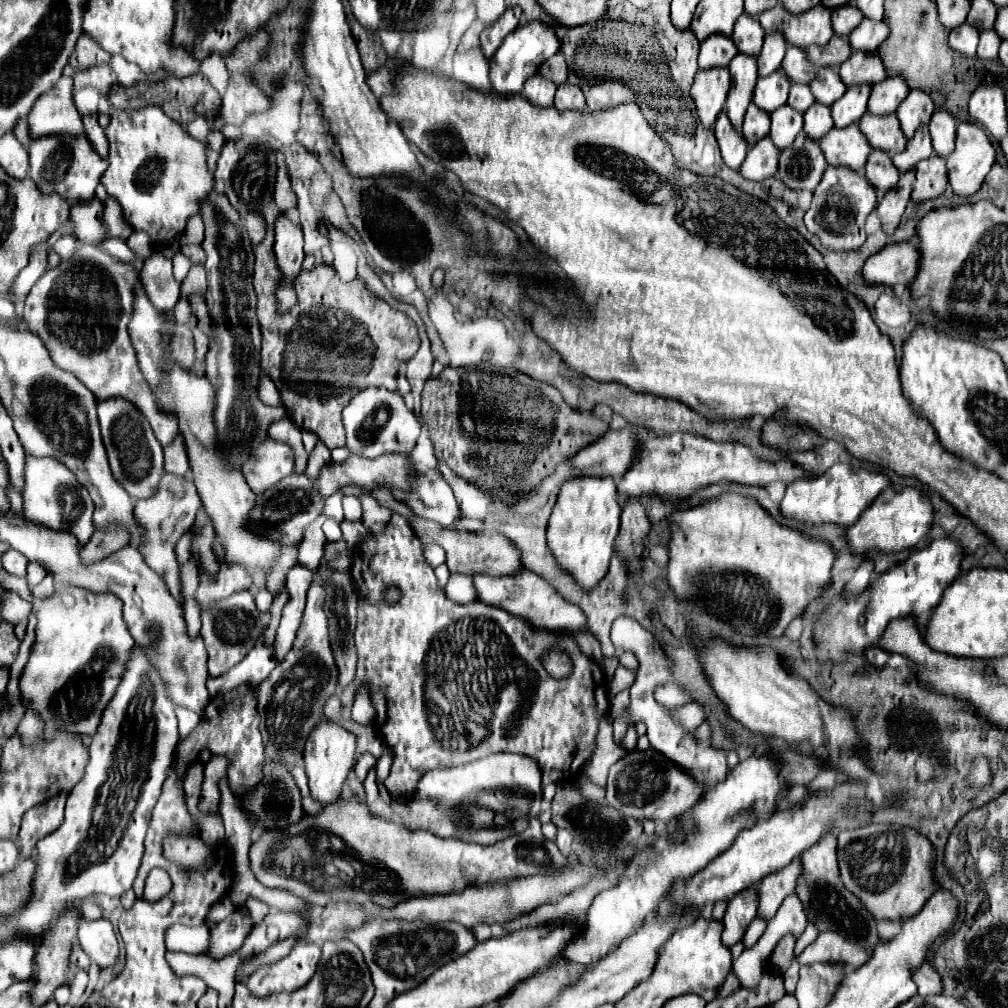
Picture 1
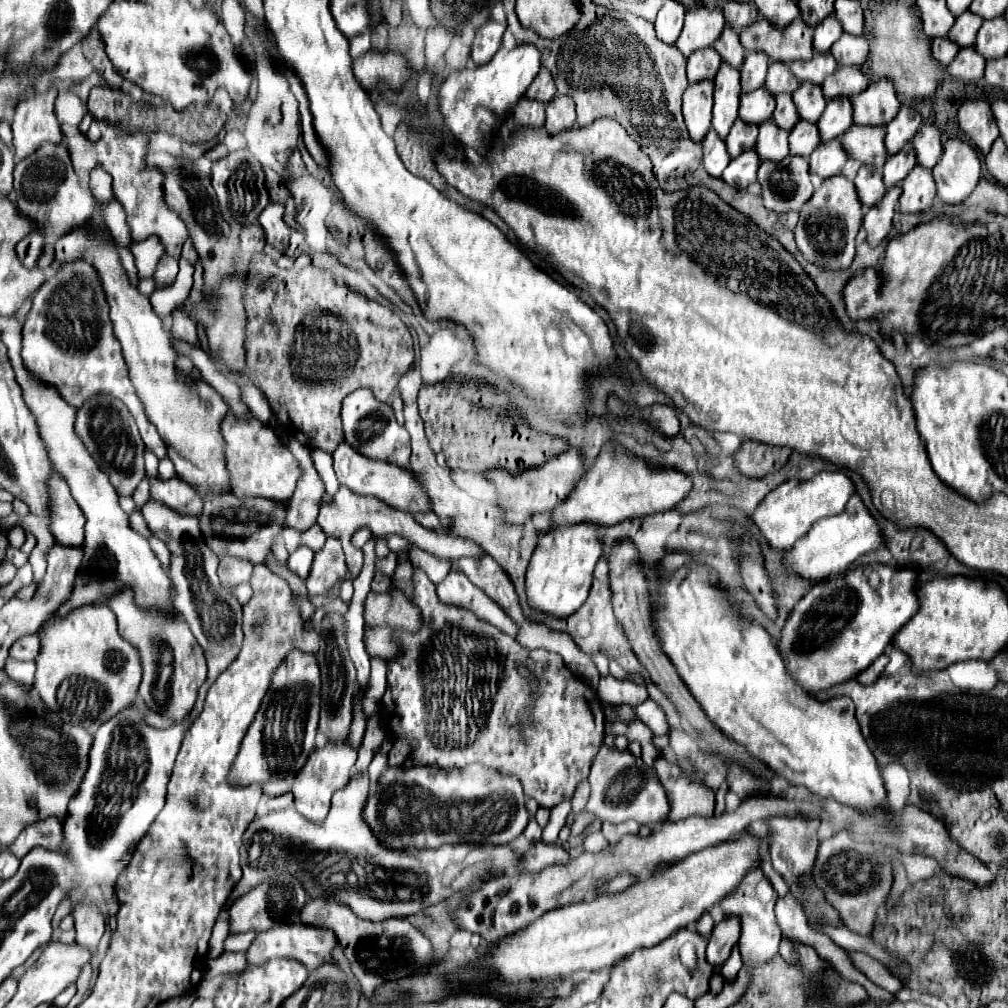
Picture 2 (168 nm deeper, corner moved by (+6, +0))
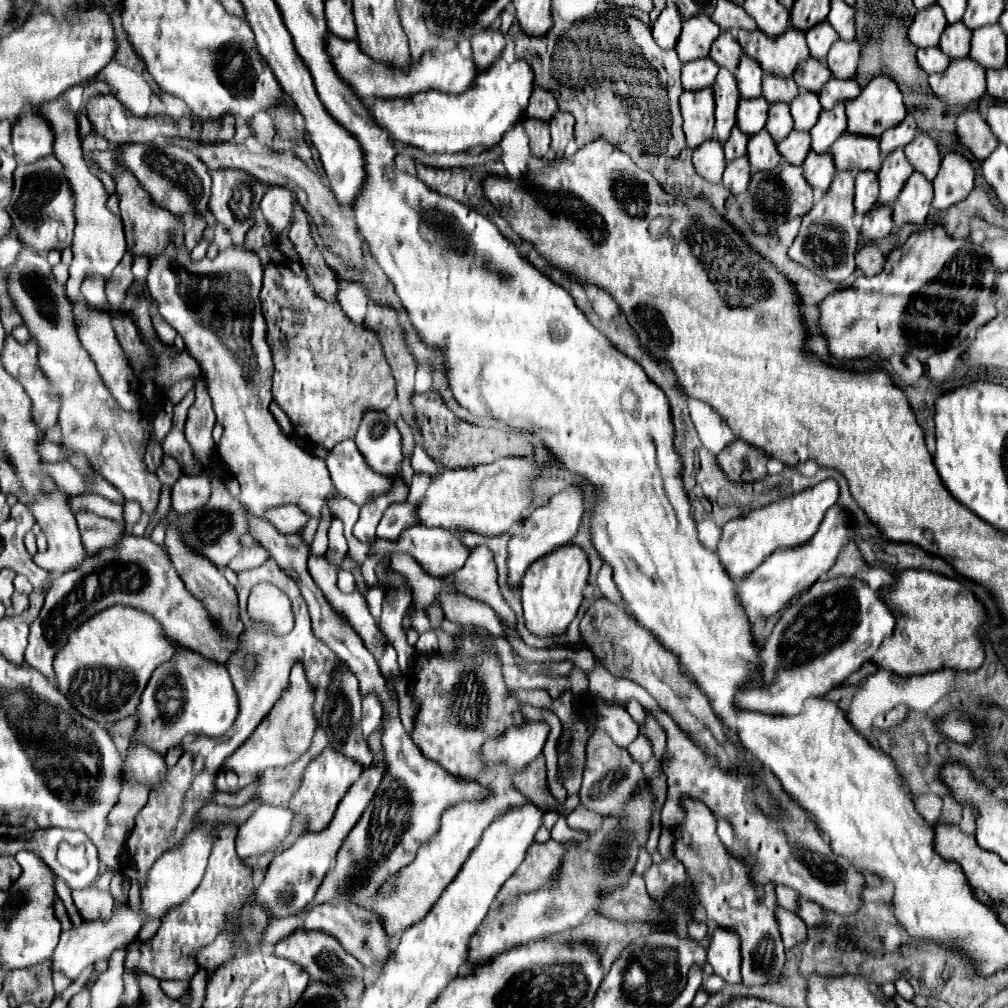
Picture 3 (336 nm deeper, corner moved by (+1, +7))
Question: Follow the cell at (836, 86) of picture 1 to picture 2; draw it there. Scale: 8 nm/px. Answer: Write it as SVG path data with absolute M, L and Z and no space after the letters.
M806 83L800 85L792 93L792 99L794 99L794 105L796 105L800 119L804 119L808 123L816 123L826 107L826 101L822 99L820 87L806 87Z

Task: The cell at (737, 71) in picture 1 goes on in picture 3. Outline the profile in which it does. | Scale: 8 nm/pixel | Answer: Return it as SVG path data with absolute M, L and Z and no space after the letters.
M721 68L717 74L717 80L713 84L715 92L715 138L723 144L735 126L737 106L739 106L739 86L735 84L735 76L727 72L727 68Z

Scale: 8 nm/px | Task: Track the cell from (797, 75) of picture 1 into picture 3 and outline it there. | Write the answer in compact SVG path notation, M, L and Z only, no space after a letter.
M763 76L763 96L769 104L791 102L799 94L795 80L779 80L779 76Z

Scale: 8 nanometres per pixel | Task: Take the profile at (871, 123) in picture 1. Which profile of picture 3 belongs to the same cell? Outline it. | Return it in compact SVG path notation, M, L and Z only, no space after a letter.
M843 132L843 136L829 148L829 154L835 160L837 170L879 170L881 168L881 150L879 140L867 140L867 136L851 136L851 132Z

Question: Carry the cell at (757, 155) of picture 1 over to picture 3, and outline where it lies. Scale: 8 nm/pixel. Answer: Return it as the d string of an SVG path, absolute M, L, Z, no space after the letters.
M741 156L739 160L727 164L723 174L725 188L729 188L737 196L747 190L749 182L751 182L751 164L747 164L747 156Z

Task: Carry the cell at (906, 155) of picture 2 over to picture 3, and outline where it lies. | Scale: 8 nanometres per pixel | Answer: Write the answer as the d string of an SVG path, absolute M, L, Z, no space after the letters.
M897 148L895 152L891 152L885 160L883 166L879 170L879 204L893 204L903 188L903 184L907 182L907 178L911 176L913 168L911 164L907 164L907 156L903 152L903 148Z

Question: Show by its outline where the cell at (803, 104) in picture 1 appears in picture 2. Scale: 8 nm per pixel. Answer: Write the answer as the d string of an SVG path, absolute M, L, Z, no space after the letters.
M776 95L776 111L772 115L774 125L790 131L798 123L798 113L794 111L794 101L790 95Z

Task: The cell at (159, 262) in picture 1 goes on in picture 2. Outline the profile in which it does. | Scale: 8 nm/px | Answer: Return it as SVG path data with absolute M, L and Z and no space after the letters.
M180 259L180 271L178 271L176 281L172 285L162 287L162 289L156 289L152 293L150 303L154 307L154 313L160 319L168 317L174 311L174 307L188 297L188 293L192 289L192 273L194 273L192 263L186 261L186 259Z

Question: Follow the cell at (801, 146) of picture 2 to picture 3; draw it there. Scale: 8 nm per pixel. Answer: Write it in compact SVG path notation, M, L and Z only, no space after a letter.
M791 132L785 140L781 140L777 144L781 156L789 162L789 164L803 164L805 156L811 150L811 136L809 132Z

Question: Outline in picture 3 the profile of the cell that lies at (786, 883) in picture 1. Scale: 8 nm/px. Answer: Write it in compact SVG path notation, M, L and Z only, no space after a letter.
M683 800L683 824L675 830L673 856L685 864L695 886L695 896L707 910L707 918L717 926L739 934L743 984L761 986L777 980L785 964L785 946L779 936L779 922L775 920L775 908L779 906L775 884L759 886L747 880L747 864L735 860L735 856L721 844L715 832L715 816L703 802Z

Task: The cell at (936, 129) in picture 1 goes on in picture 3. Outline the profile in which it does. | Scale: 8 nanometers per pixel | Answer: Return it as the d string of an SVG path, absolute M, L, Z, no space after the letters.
M917 132L915 140L905 146L905 156L915 170L927 176L927 180L933 180L941 166L939 146L927 132Z

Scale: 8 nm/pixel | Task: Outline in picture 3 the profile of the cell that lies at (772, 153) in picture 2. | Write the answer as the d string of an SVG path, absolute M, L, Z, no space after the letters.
M759 130L755 136L749 138L747 144L747 156L751 162L751 170L759 172L759 170L771 170L779 164L781 156L777 150L775 140L771 140L771 136L767 136L767 130Z

